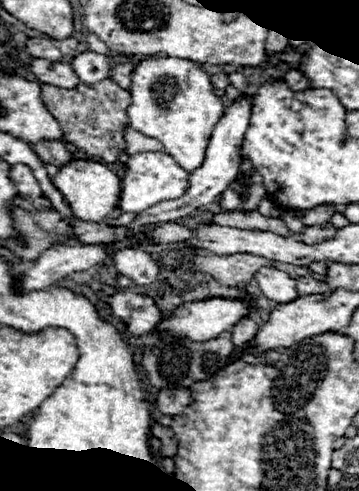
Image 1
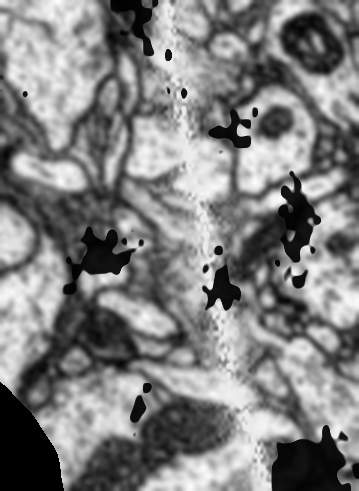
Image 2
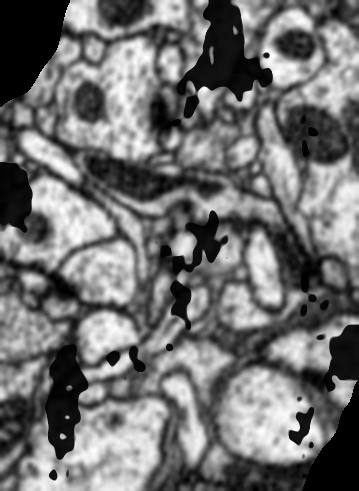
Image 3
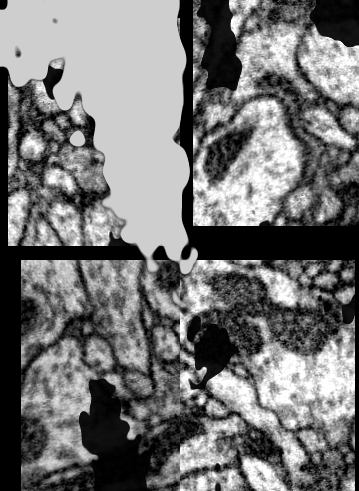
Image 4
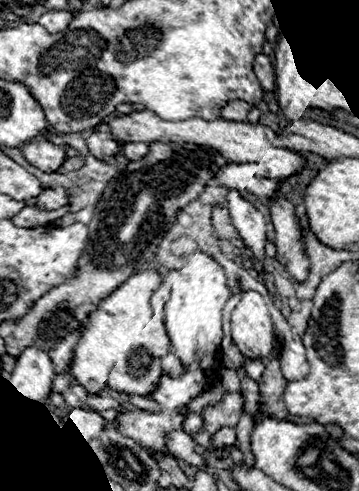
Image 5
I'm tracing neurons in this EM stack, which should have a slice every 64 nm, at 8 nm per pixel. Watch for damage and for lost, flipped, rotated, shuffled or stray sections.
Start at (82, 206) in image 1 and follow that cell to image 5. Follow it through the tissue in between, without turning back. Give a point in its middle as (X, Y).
(252, 328)

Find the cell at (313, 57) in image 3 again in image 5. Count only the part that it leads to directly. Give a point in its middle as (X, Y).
(10, 114)

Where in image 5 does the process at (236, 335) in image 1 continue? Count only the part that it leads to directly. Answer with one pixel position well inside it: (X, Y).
(134, 151)

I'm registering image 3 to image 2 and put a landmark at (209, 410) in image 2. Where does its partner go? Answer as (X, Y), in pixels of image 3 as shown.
(292, 137)

